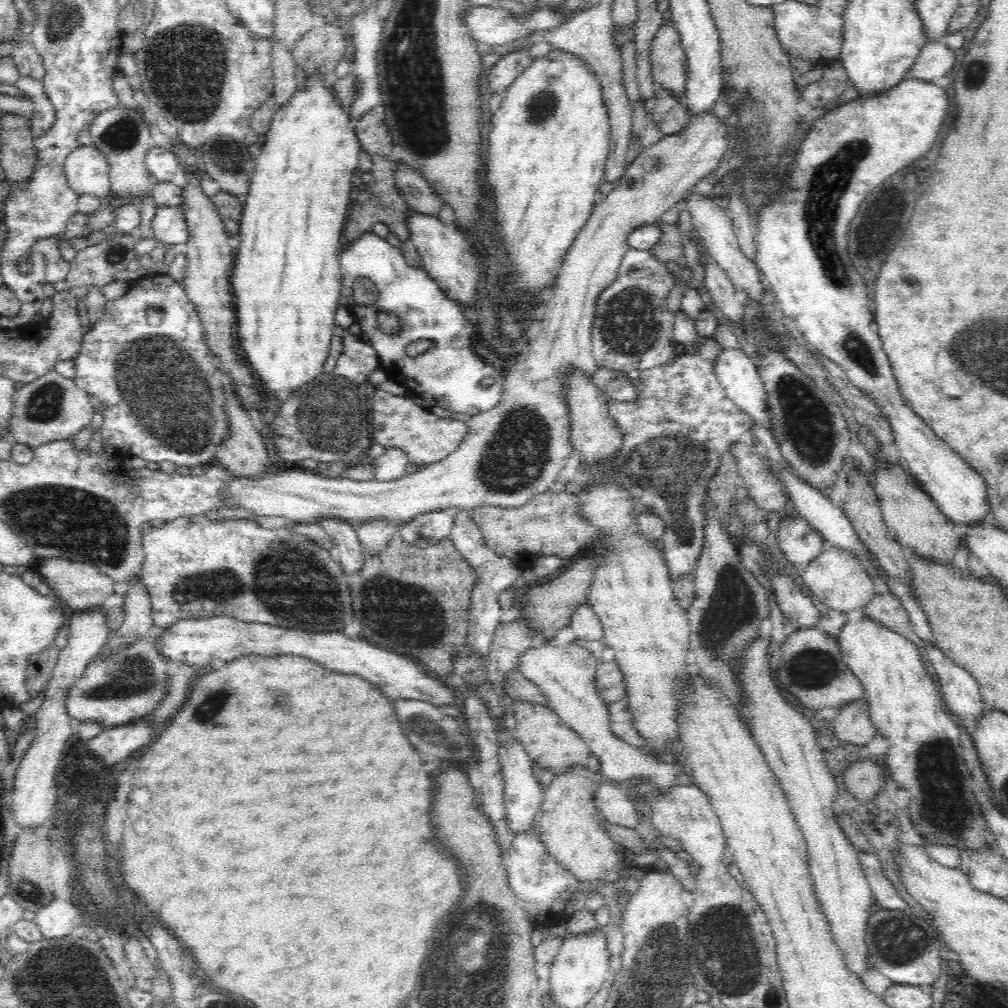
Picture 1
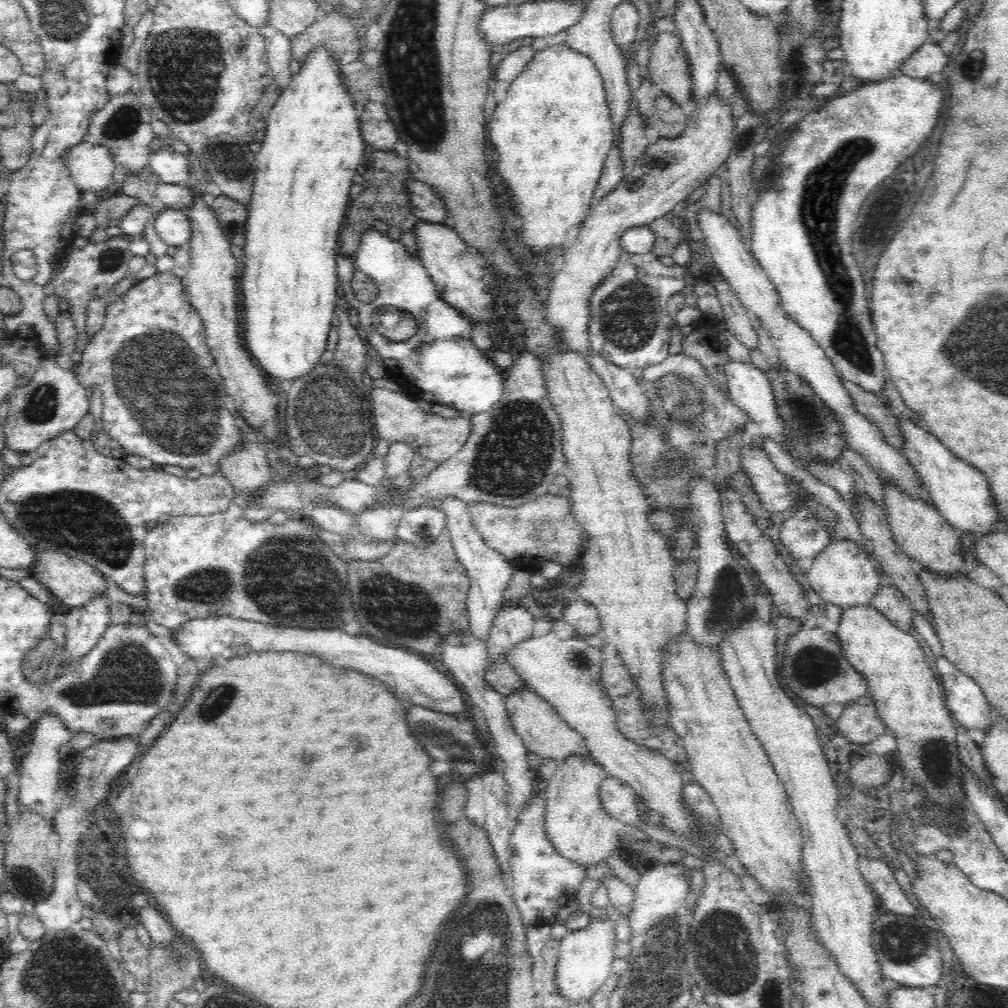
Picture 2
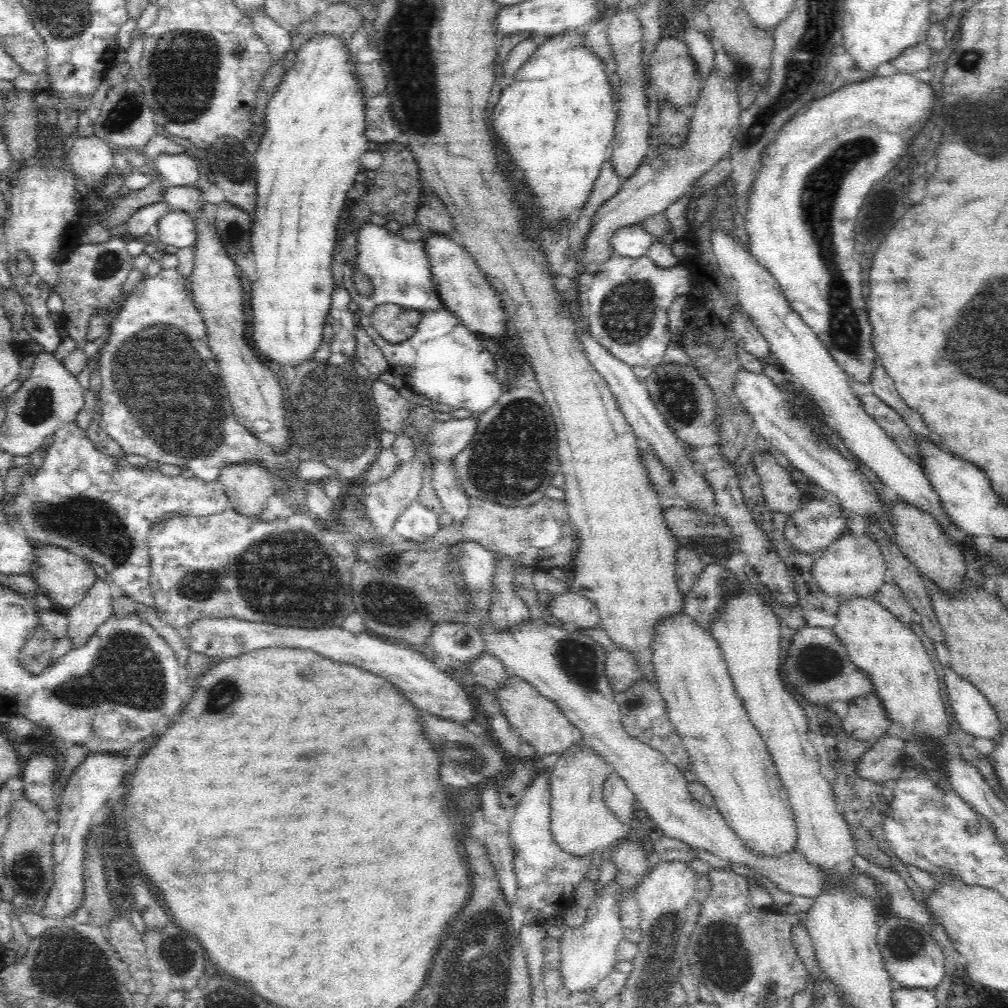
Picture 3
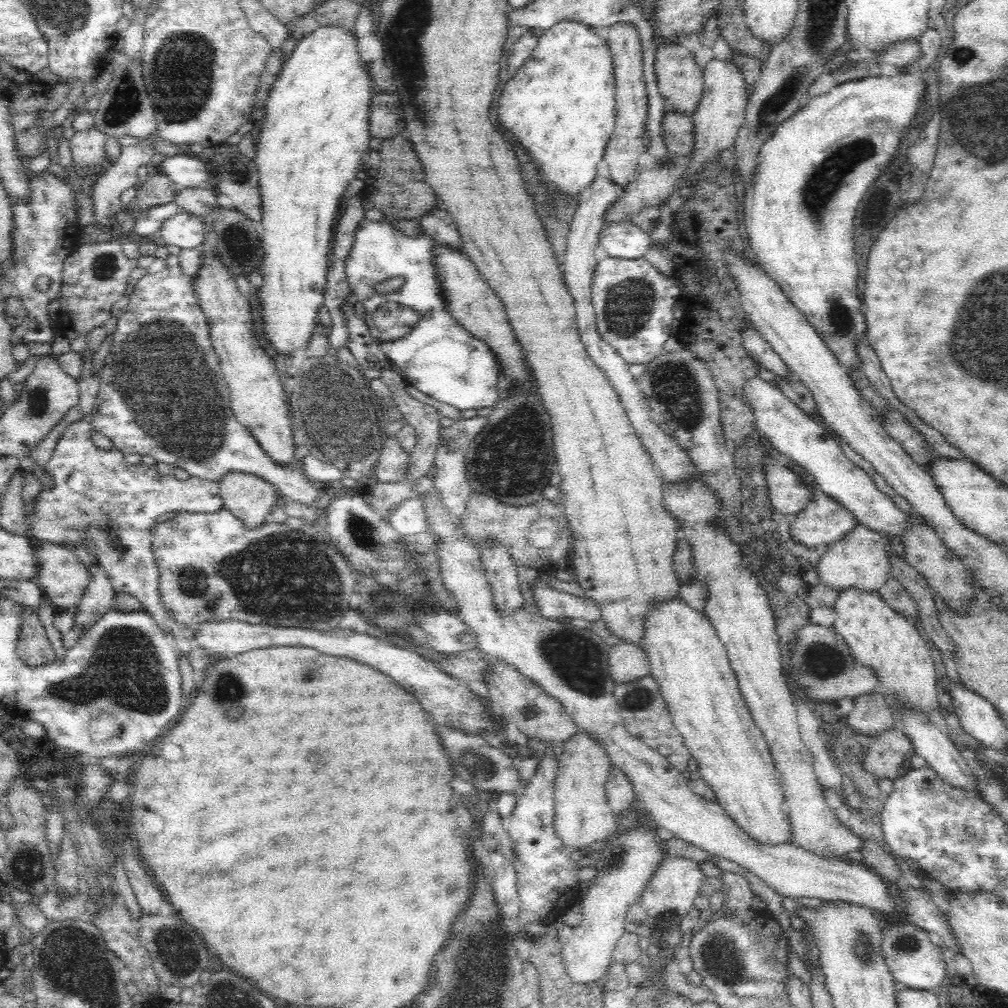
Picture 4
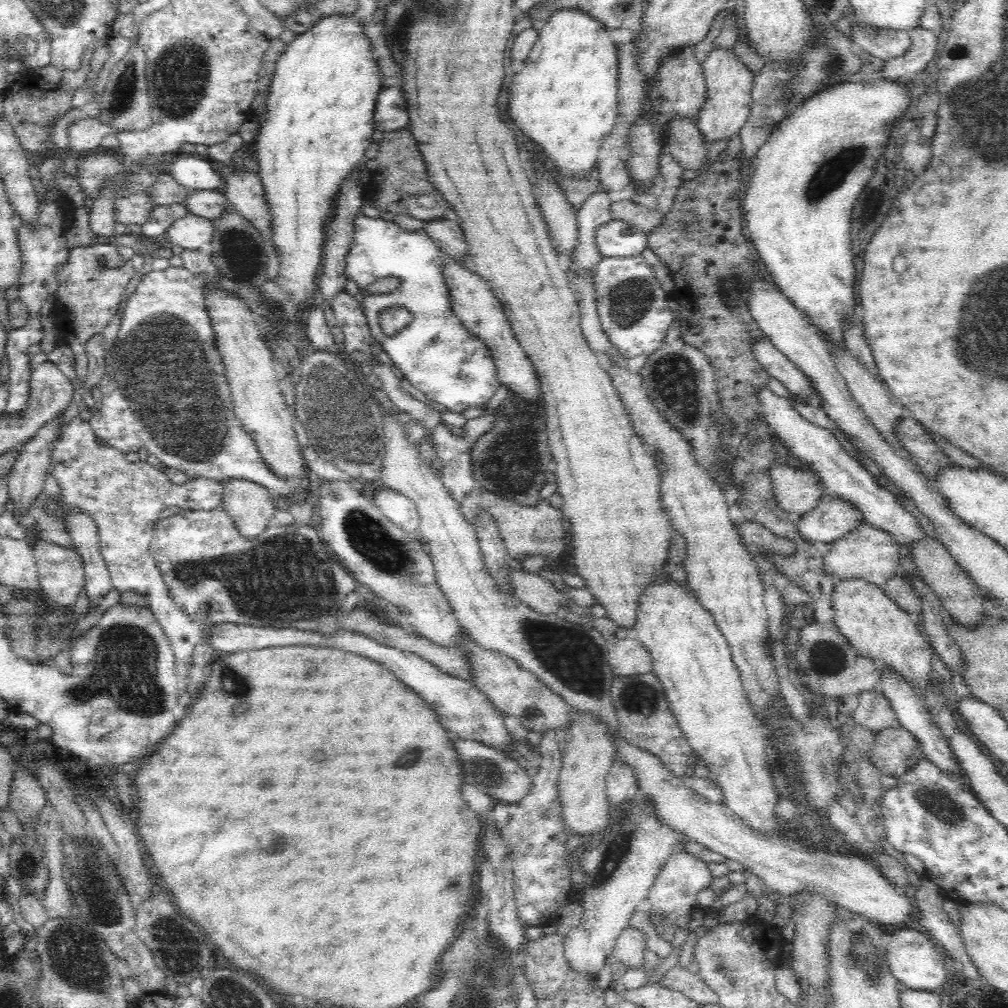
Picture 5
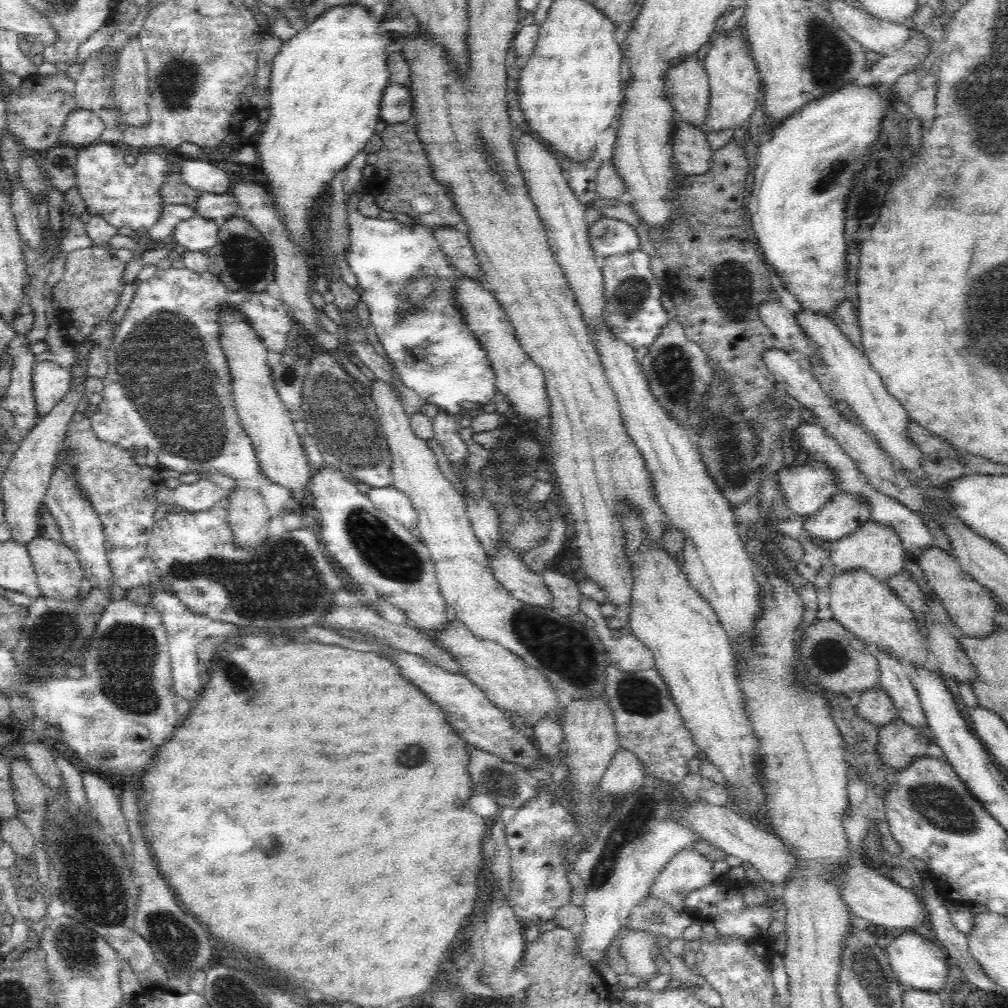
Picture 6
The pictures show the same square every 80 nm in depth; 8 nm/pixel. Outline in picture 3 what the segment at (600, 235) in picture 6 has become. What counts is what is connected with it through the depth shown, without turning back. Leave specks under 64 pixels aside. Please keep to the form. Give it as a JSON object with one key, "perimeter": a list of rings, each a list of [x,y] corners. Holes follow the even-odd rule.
{"perimeter":[[[630,225],[626,228],[618,229],[611,238],[611,246],[615,254],[638,258],[648,252],[648,248],[653,243],[653,236],[642,225]]]}

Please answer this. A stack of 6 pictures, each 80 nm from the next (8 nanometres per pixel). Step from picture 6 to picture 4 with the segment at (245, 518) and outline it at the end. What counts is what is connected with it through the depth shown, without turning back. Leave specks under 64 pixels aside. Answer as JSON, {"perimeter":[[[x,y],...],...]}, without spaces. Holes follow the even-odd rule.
{"perimeter":[[[228,472],[219,480],[224,506],[248,528],[265,522],[272,504],[280,501],[276,486],[254,473]]]}

